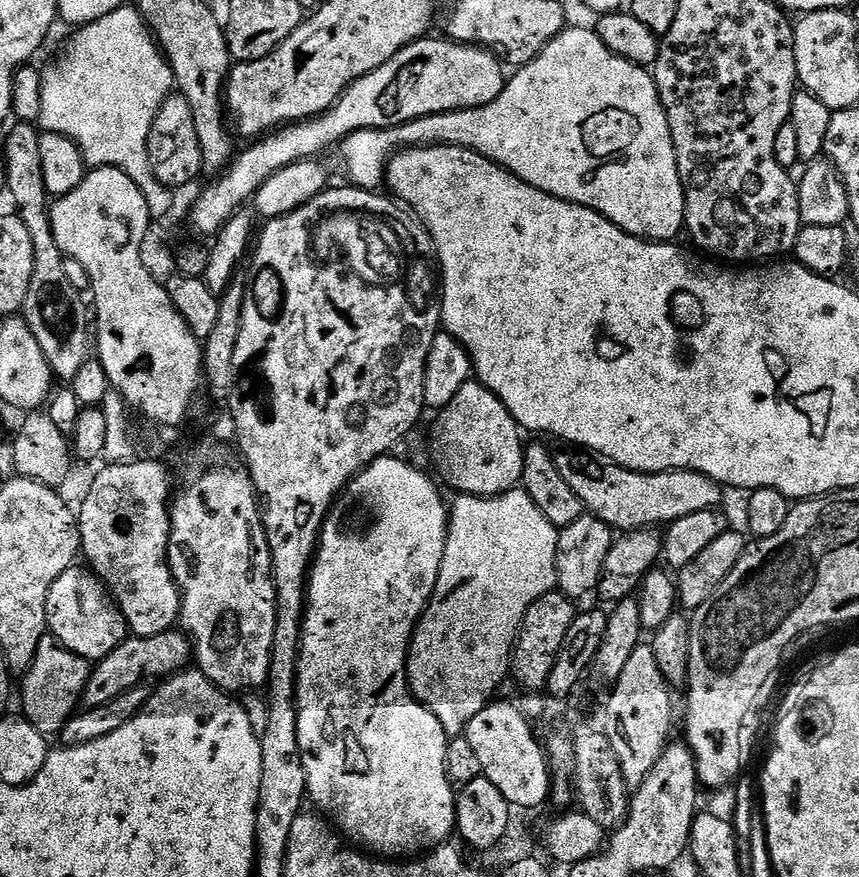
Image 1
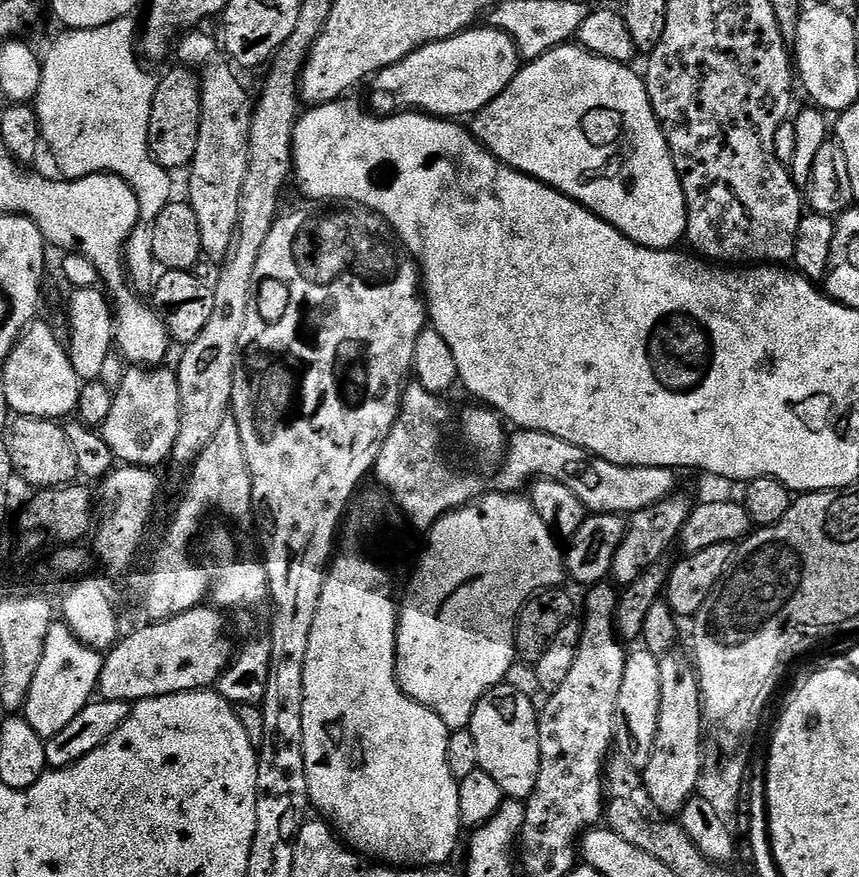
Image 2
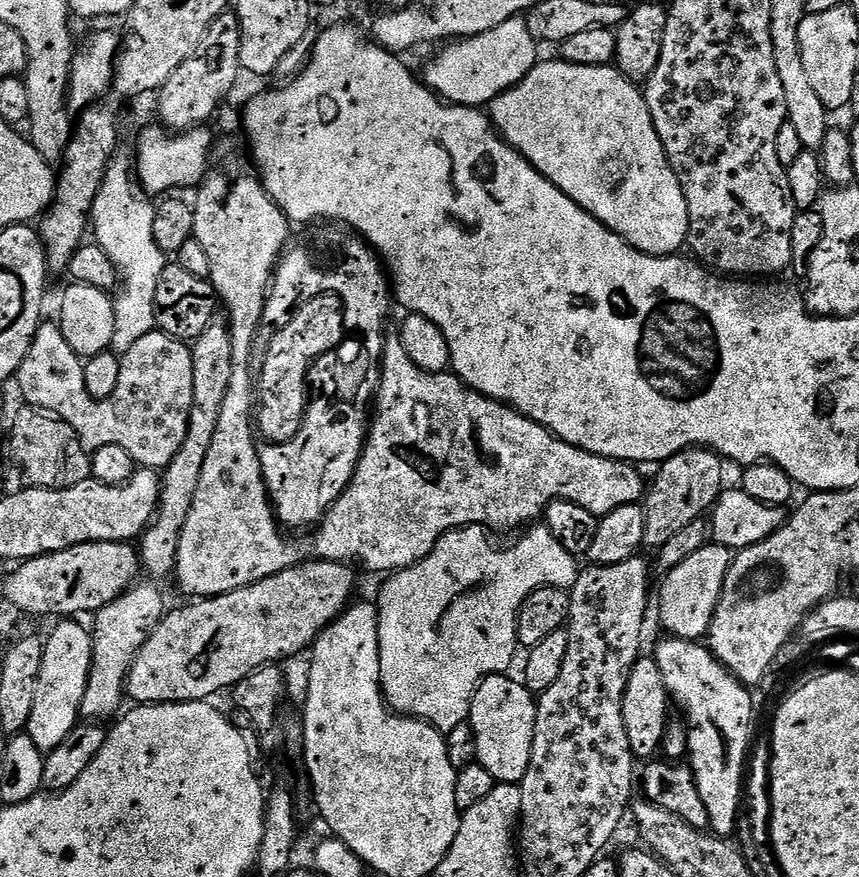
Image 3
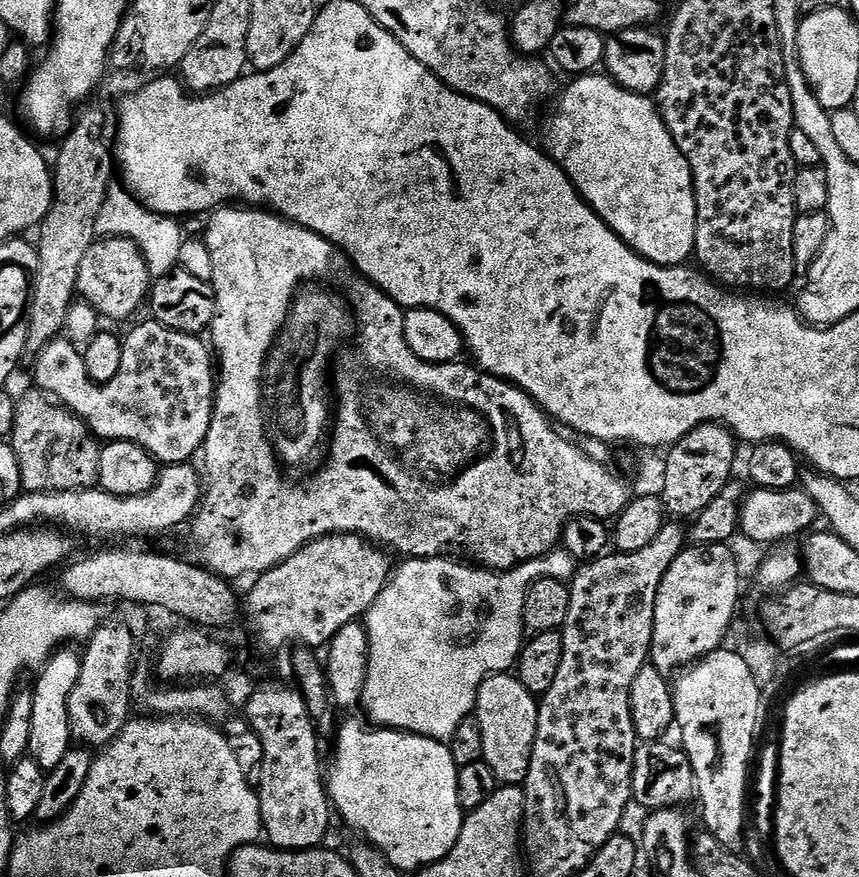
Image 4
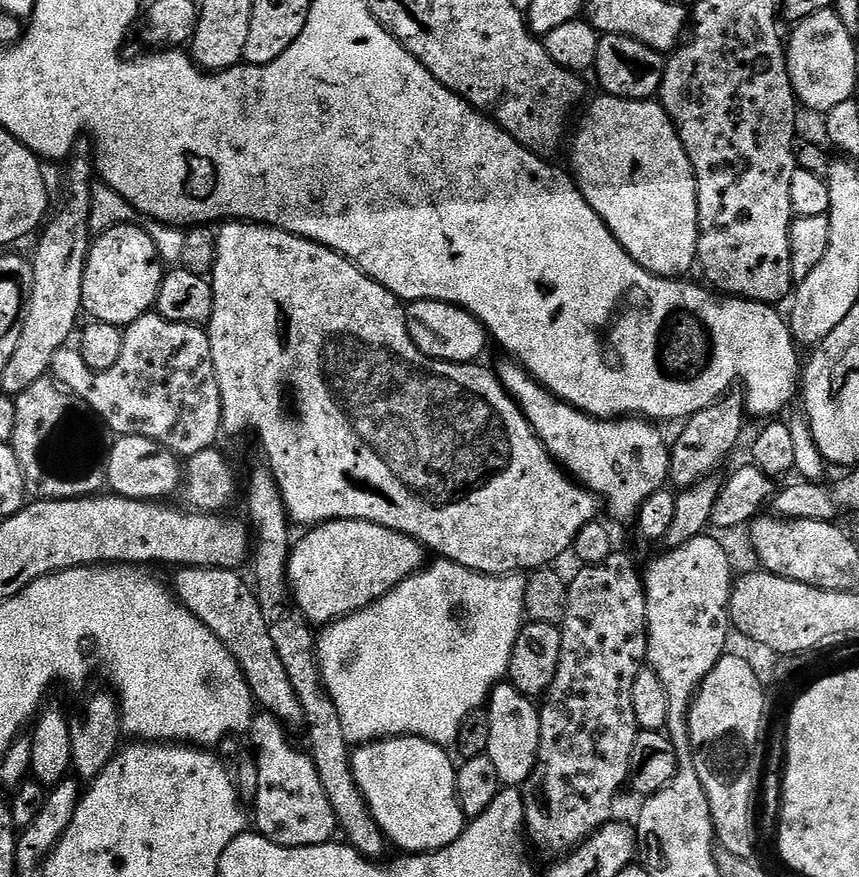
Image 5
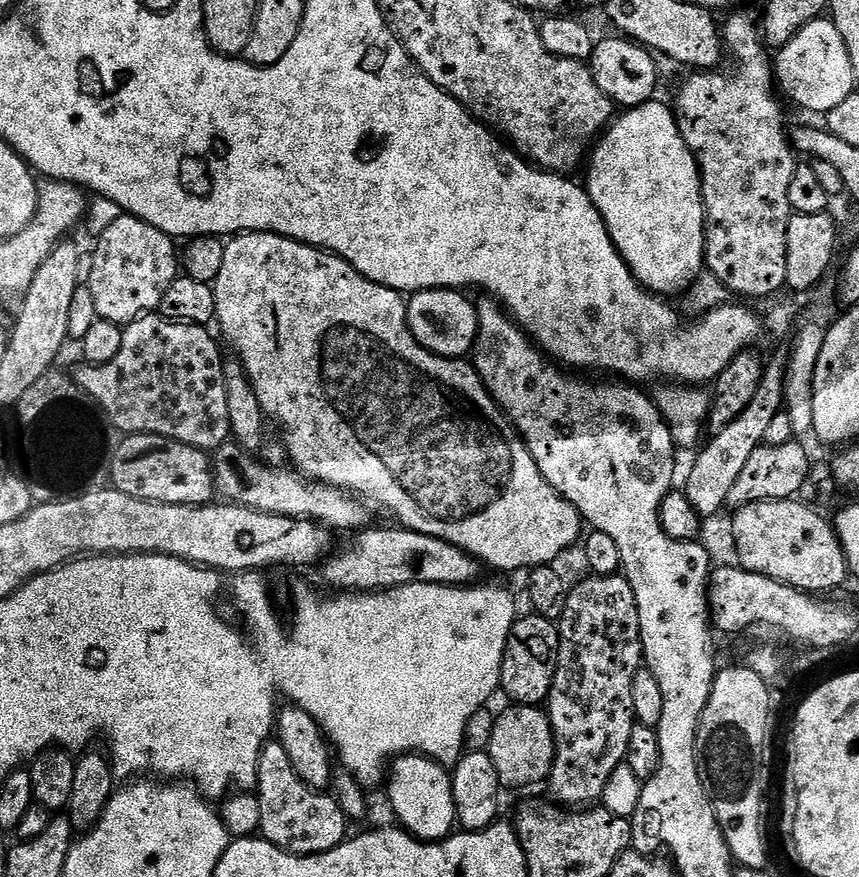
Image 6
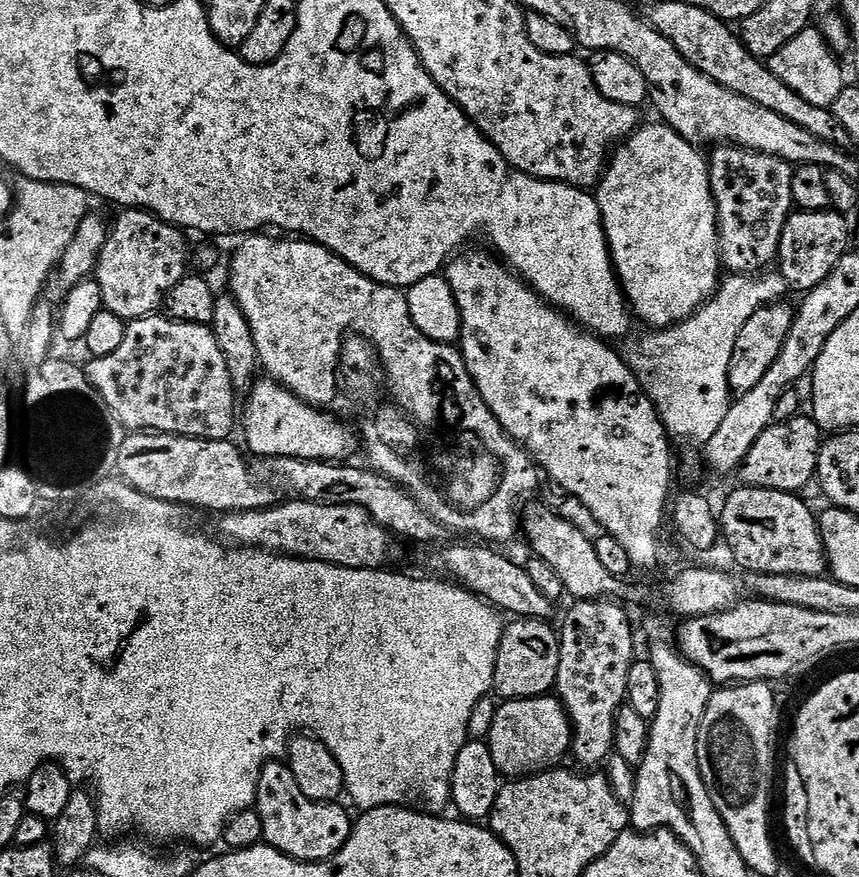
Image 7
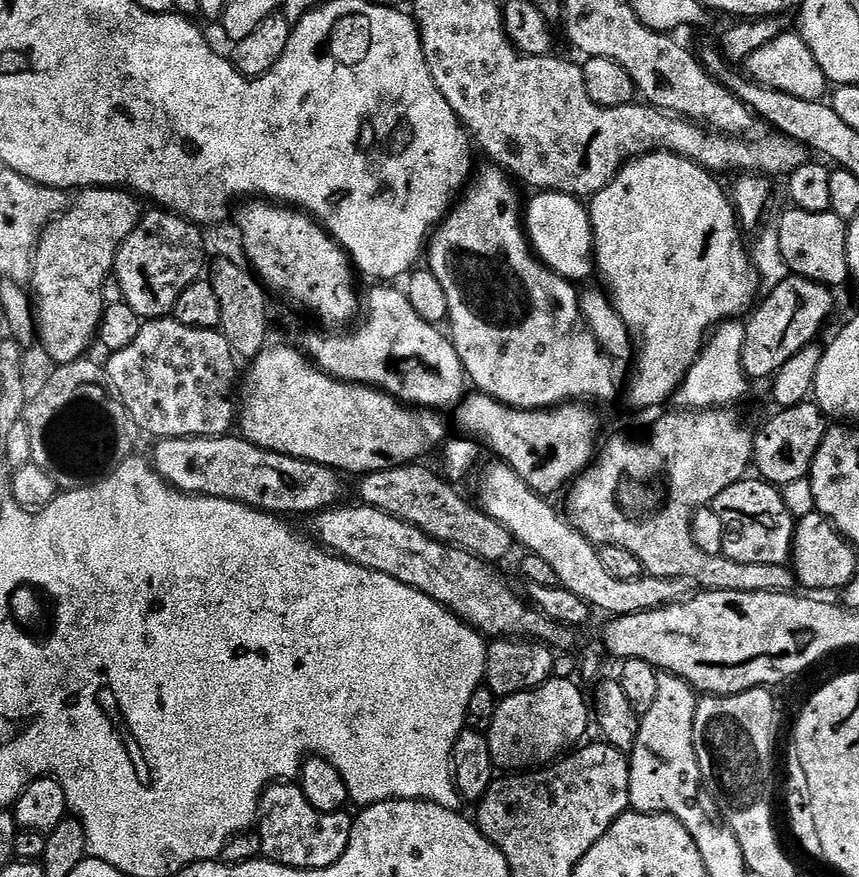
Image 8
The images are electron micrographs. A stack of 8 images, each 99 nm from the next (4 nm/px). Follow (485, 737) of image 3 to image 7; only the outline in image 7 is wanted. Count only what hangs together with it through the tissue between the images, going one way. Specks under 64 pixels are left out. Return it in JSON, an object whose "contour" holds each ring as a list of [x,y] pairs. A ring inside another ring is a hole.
{"contour":[[[555,695],[535,696],[529,700],[506,700],[503,701],[496,709],[496,717],[494,718],[494,726],[490,726],[490,734],[486,741],[490,746],[490,754],[494,754],[494,766],[500,771],[501,777],[504,778],[523,778],[526,776],[536,776],[539,772],[547,772],[559,765],[563,756],[569,755],[572,747],[572,724],[568,721],[568,715],[564,709],[564,705],[560,703]]]}

